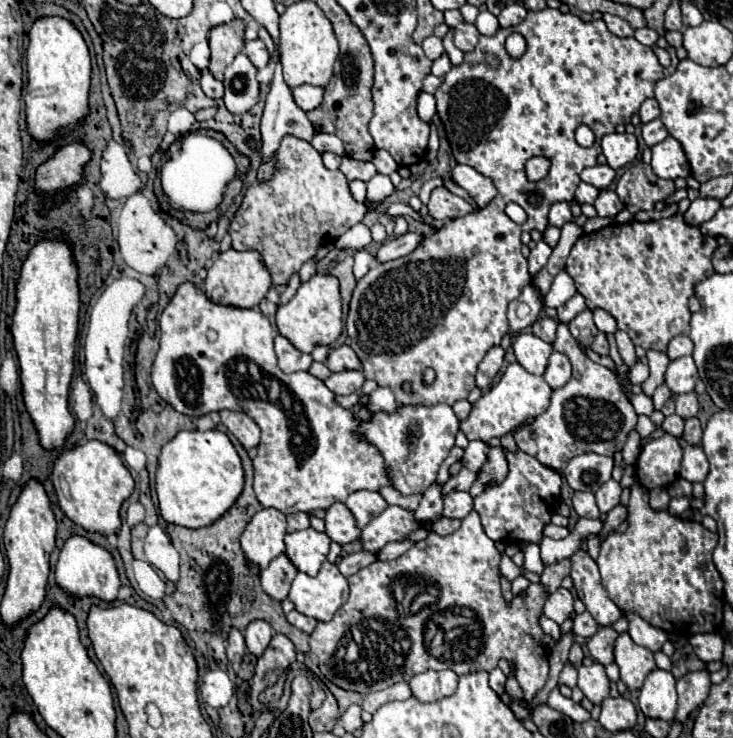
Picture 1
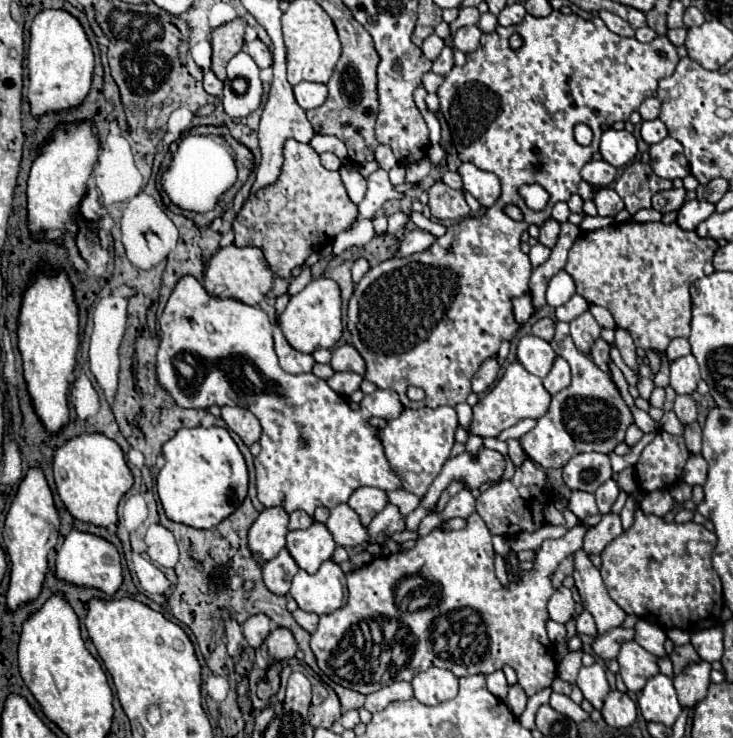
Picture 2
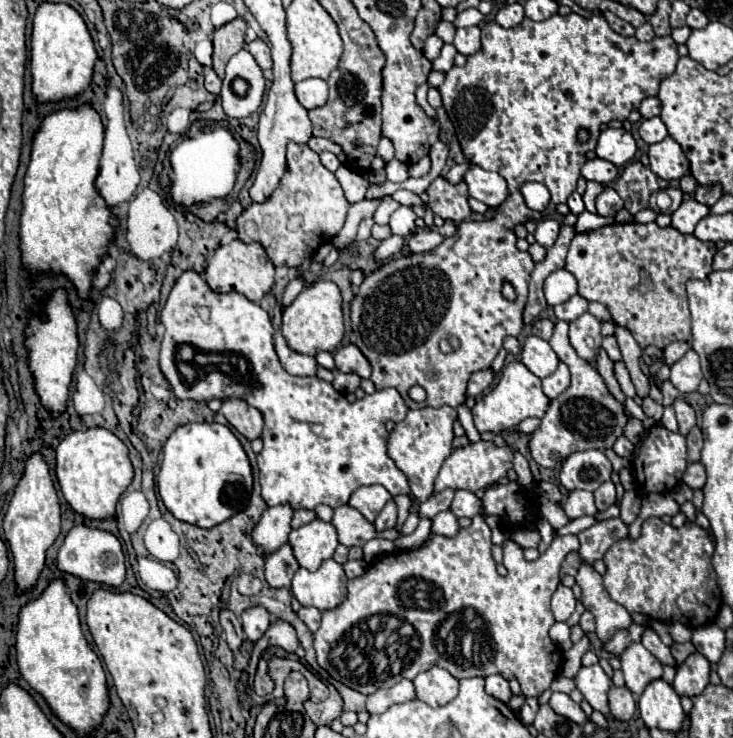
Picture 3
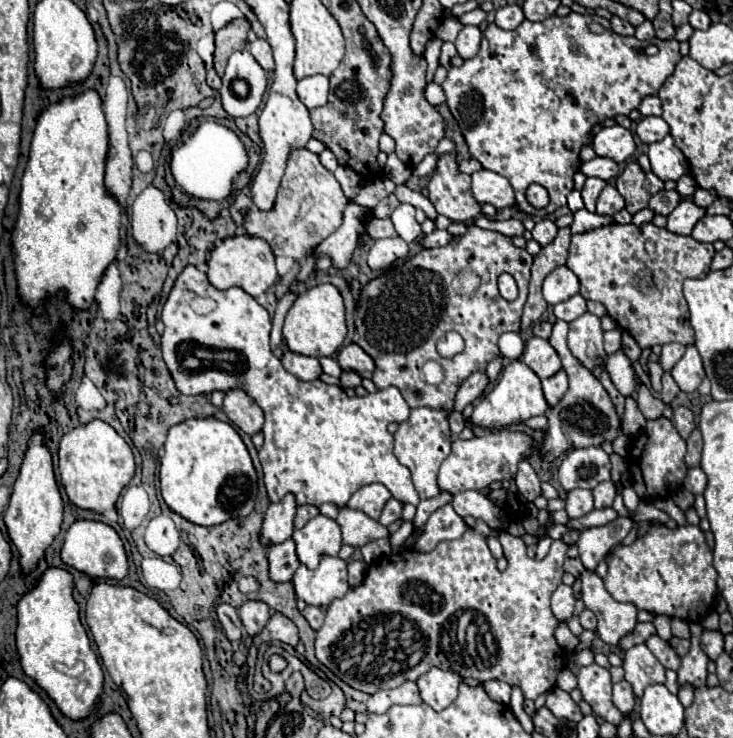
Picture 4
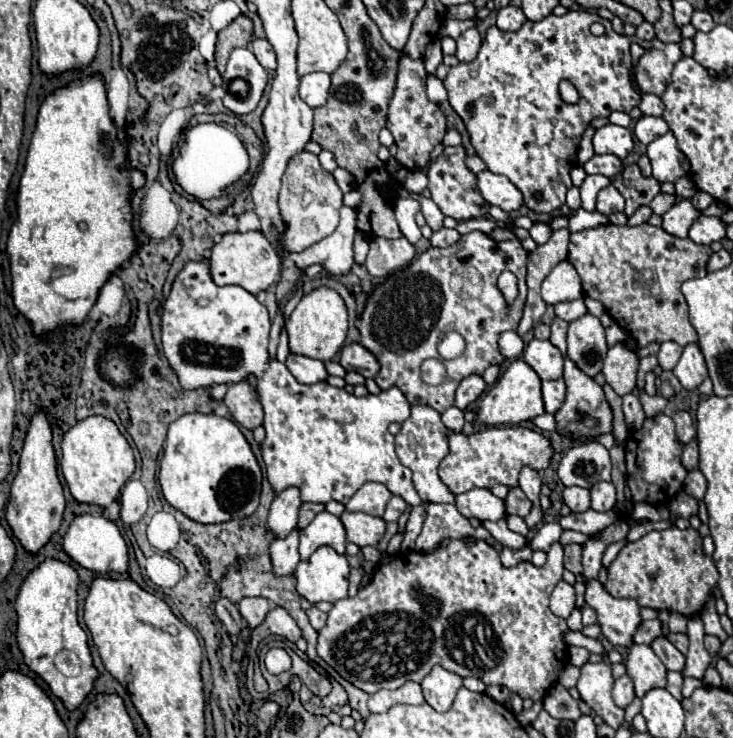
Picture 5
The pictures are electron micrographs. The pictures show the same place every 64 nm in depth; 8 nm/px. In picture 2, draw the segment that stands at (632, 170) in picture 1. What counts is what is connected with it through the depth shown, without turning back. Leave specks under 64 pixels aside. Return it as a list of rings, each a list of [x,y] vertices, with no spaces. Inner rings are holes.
[[[632,162],[622,176],[616,180],[614,190],[618,192],[618,196],[624,200],[626,210],[630,214],[636,214],[642,208],[652,208],[650,206],[650,198],[656,192],[662,190],[670,190],[672,182],[658,178],[652,168],[648,164],[642,162]]]

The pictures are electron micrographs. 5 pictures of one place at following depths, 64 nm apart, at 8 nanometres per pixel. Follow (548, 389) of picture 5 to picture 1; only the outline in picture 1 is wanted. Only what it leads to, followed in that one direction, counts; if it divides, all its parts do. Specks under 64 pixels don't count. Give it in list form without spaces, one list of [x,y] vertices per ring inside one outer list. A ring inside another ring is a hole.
[[[554,352],[554,354],[550,356],[548,368],[546,368],[546,372],[544,372],[544,380],[548,382],[548,386],[550,386],[552,390],[556,390],[556,388],[562,388],[564,384],[568,384],[570,376],[572,376],[570,360],[568,360],[564,354]]]

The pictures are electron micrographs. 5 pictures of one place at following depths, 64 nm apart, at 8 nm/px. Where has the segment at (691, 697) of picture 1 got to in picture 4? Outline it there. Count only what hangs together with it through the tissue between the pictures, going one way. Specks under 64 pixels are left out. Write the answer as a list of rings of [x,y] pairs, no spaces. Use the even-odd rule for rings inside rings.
[[[690,622],[690,652],[682,658],[682,664],[678,668],[678,682],[680,684],[692,684],[694,688],[706,684],[708,676],[708,656],[702,652],[700,646],[700,634],[702,634],[702,624]]]

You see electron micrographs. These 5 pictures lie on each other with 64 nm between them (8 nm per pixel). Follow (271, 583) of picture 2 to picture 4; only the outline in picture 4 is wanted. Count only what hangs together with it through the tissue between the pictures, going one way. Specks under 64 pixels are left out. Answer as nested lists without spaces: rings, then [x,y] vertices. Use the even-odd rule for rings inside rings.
[[[288,538],[282,544],[272,544],[268,548],[268,562],[270,562],[270,578],[274,582],[290,582],[300,566],[294,540]]]

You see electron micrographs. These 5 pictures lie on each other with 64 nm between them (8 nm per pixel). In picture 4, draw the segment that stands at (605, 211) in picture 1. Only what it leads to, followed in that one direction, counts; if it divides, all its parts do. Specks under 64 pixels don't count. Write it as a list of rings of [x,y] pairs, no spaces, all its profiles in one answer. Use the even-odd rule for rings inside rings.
[[[608,184],[600,196],[598,196],[598,204],[596,204],[596,212],[598,214],[608,214],[608,216],[614,216],[616,212],[620,212],[624,208],[624,200],[620,196],[620,192]]]

